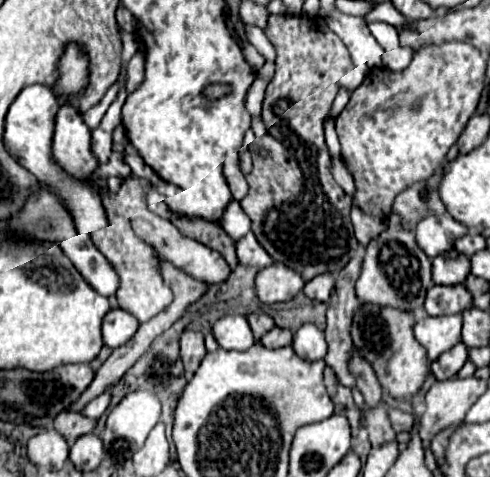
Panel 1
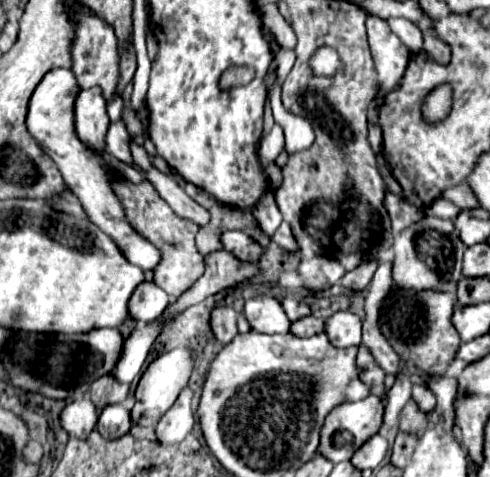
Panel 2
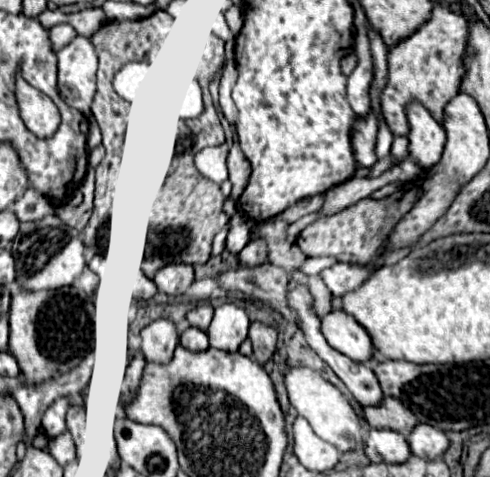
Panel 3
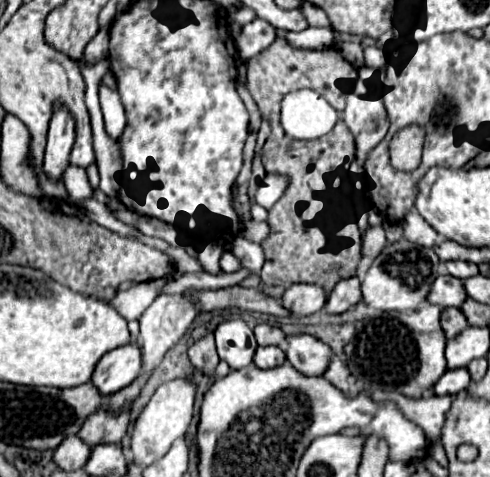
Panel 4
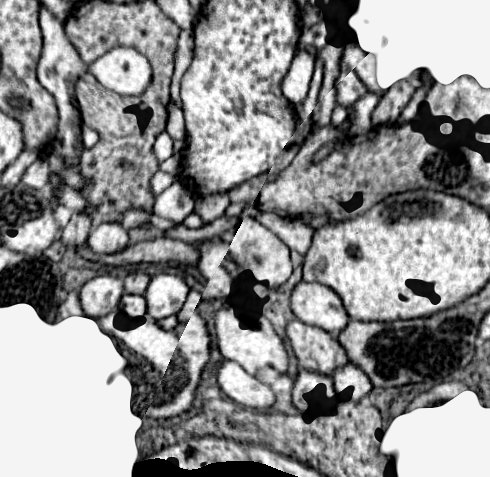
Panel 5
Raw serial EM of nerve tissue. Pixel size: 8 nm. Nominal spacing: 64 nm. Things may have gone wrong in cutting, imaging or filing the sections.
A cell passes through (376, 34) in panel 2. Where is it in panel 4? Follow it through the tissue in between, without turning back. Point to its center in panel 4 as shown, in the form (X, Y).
(364, 117)

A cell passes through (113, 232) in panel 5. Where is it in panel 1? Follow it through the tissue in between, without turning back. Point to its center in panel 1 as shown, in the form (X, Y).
(275, 284)

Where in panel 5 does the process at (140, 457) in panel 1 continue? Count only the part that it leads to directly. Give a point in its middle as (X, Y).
(244, 390)

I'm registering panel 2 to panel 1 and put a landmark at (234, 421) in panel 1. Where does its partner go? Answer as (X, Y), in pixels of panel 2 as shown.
(260, 400)

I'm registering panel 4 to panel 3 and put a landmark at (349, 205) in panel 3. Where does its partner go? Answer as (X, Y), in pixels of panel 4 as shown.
(122, 233)

